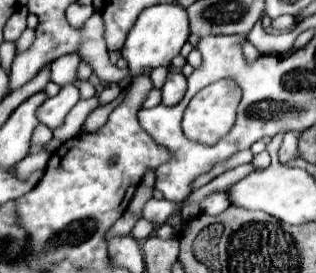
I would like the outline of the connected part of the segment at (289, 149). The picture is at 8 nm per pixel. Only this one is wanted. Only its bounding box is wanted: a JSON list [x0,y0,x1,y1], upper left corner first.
[278,132,298,164]

